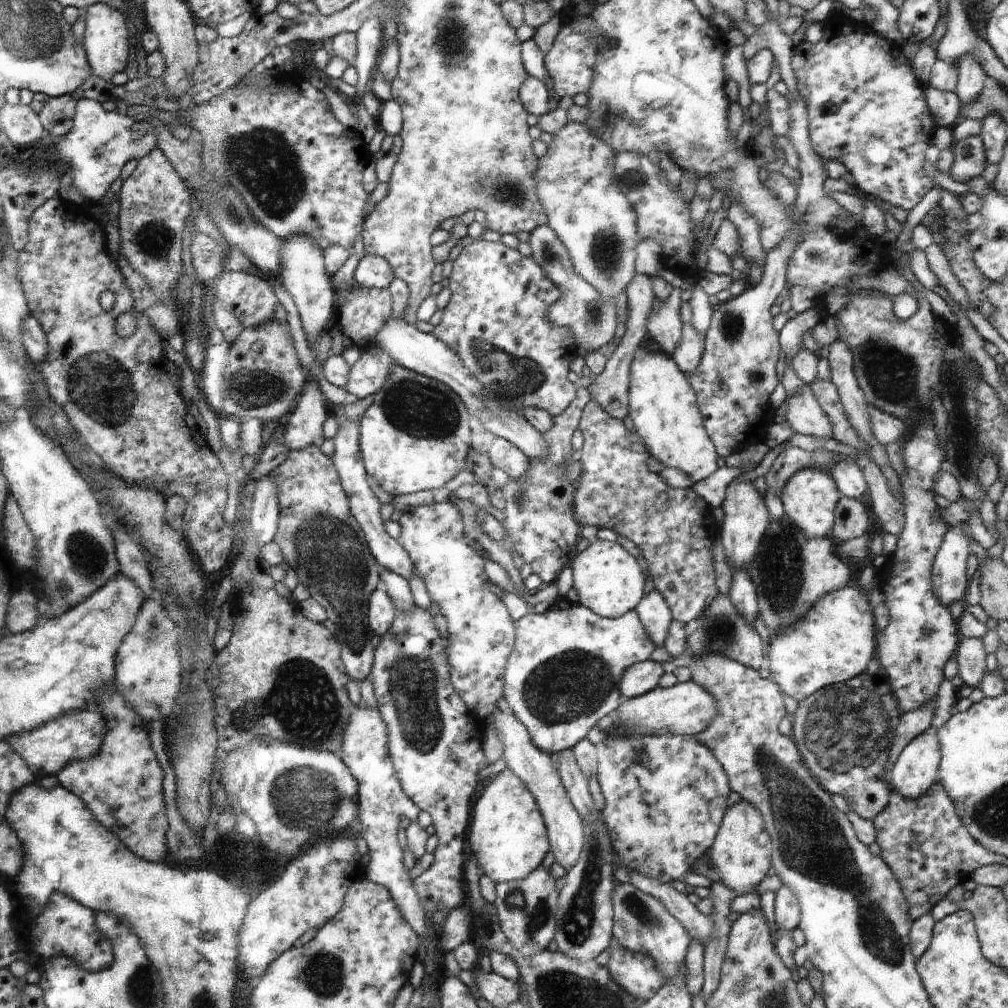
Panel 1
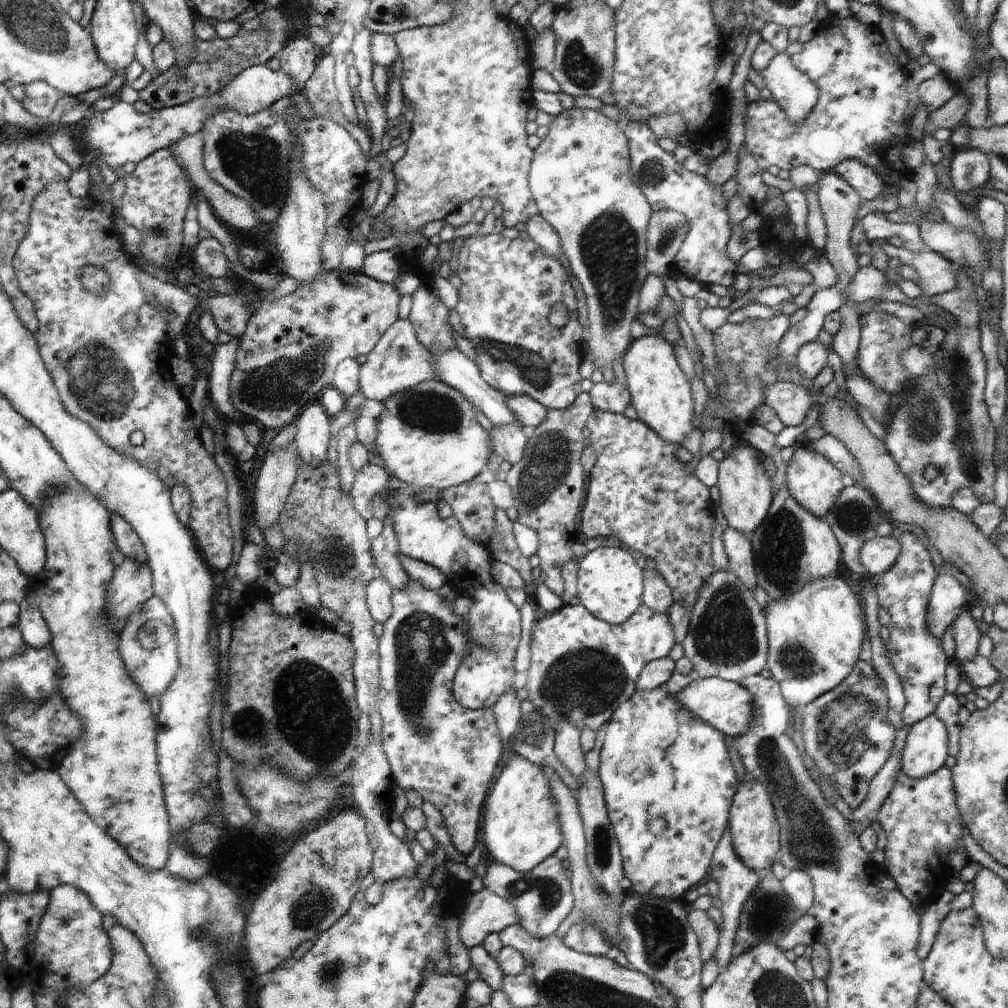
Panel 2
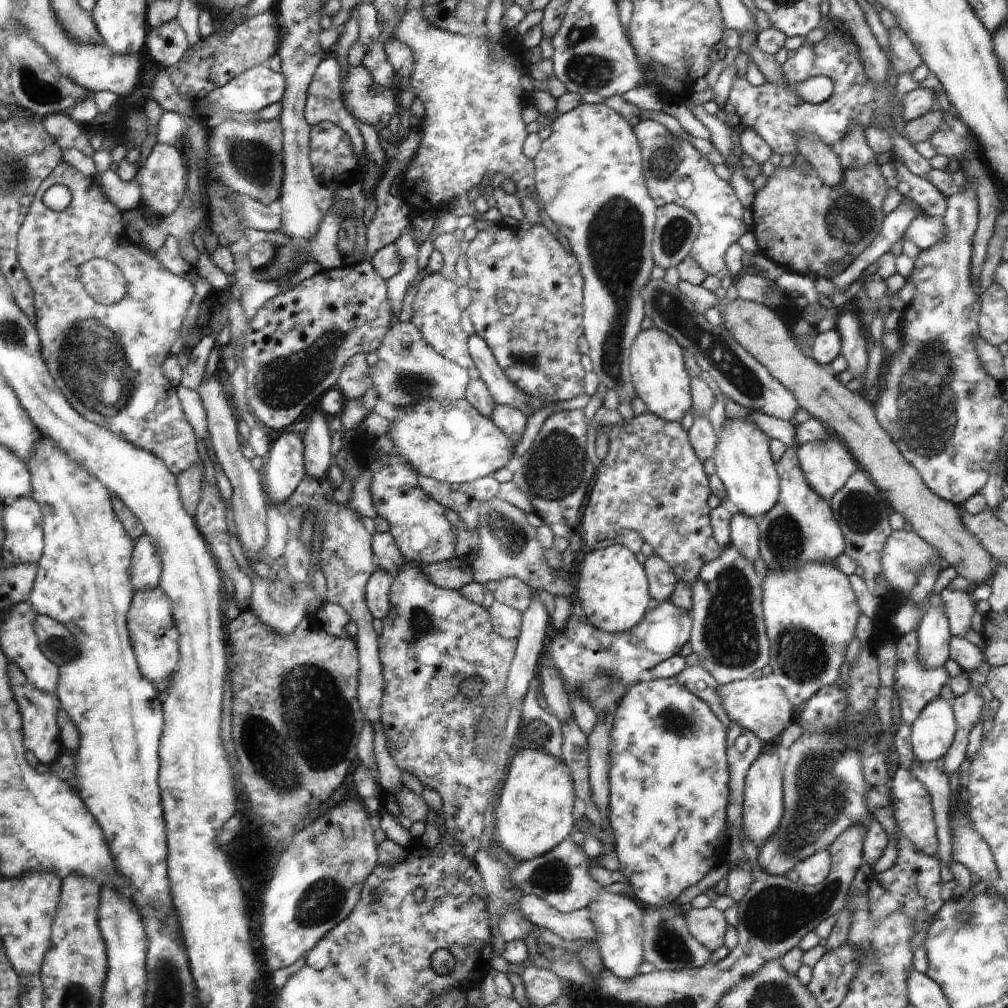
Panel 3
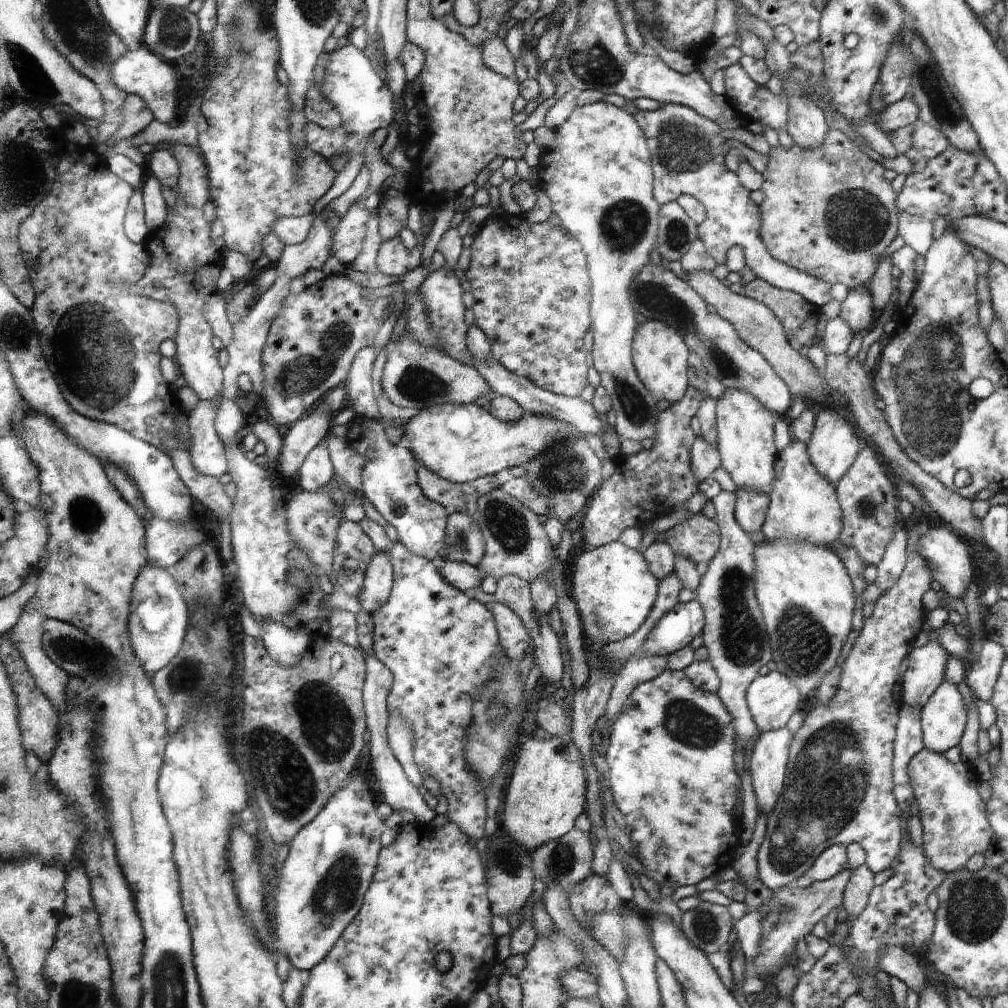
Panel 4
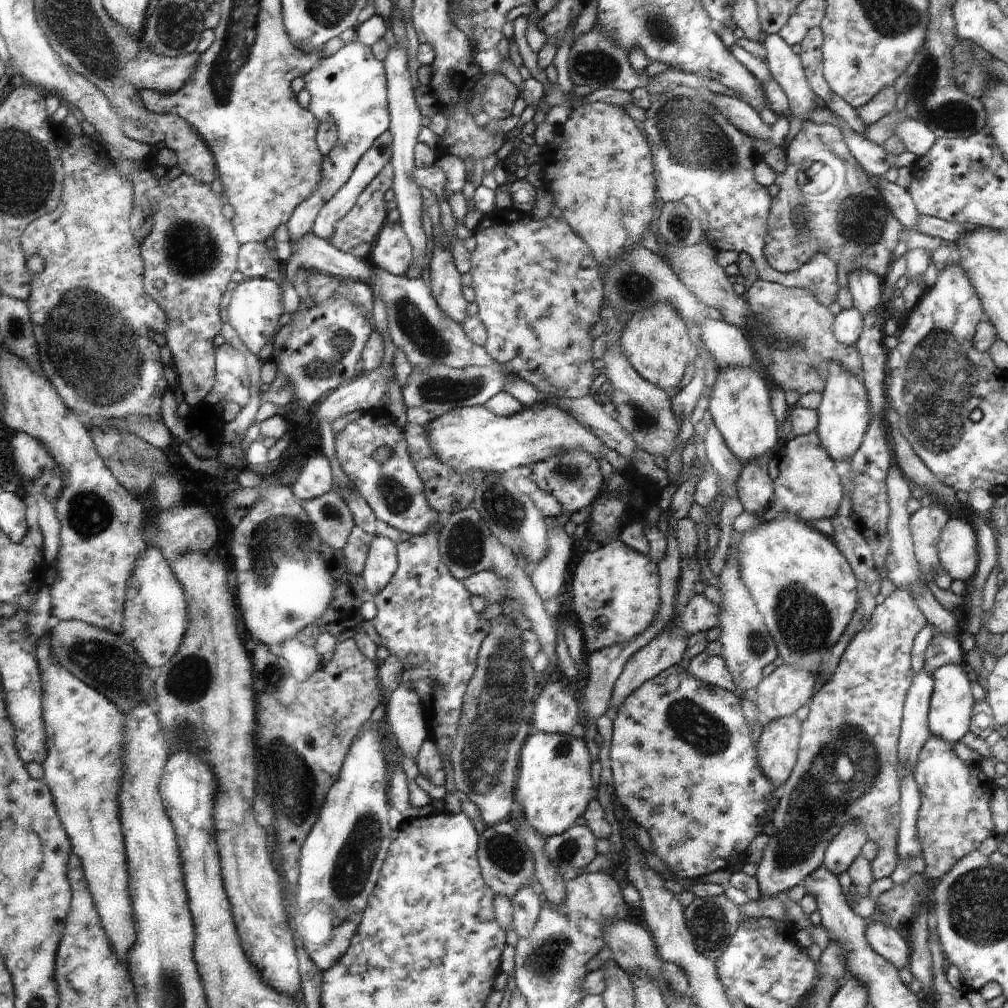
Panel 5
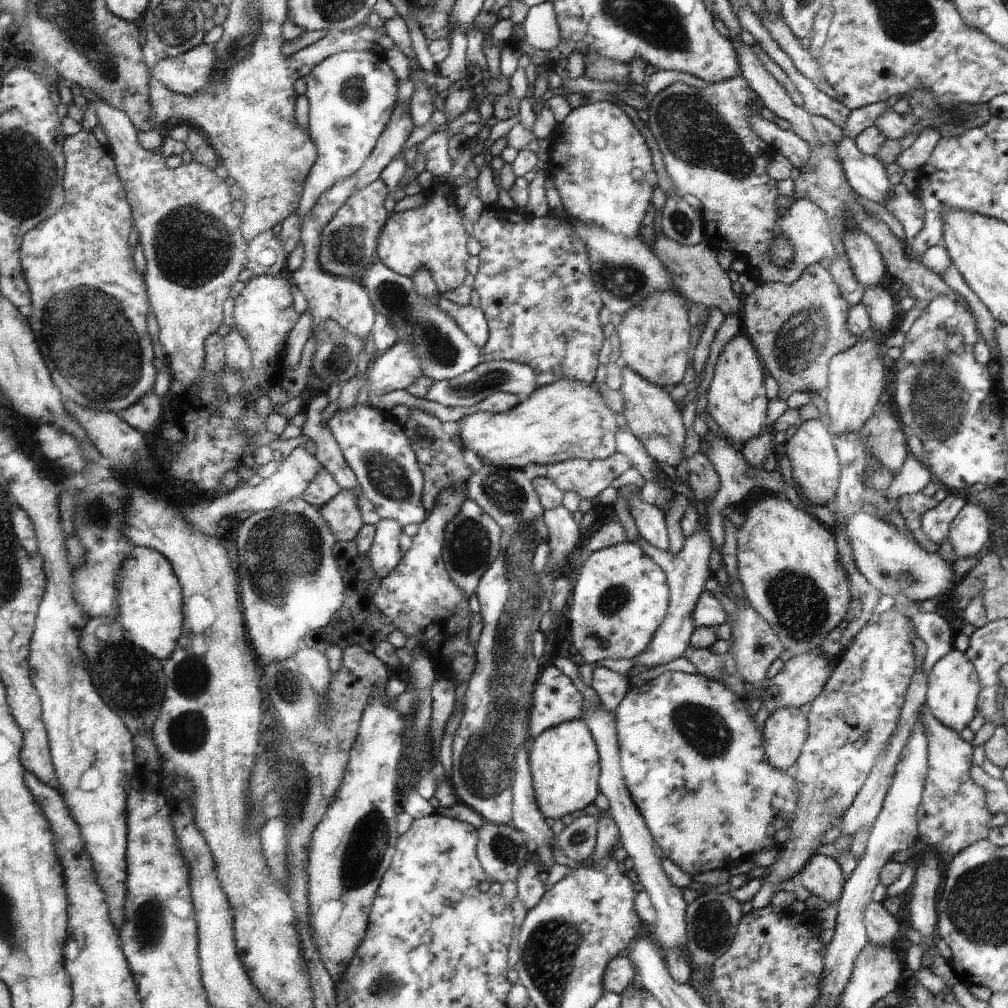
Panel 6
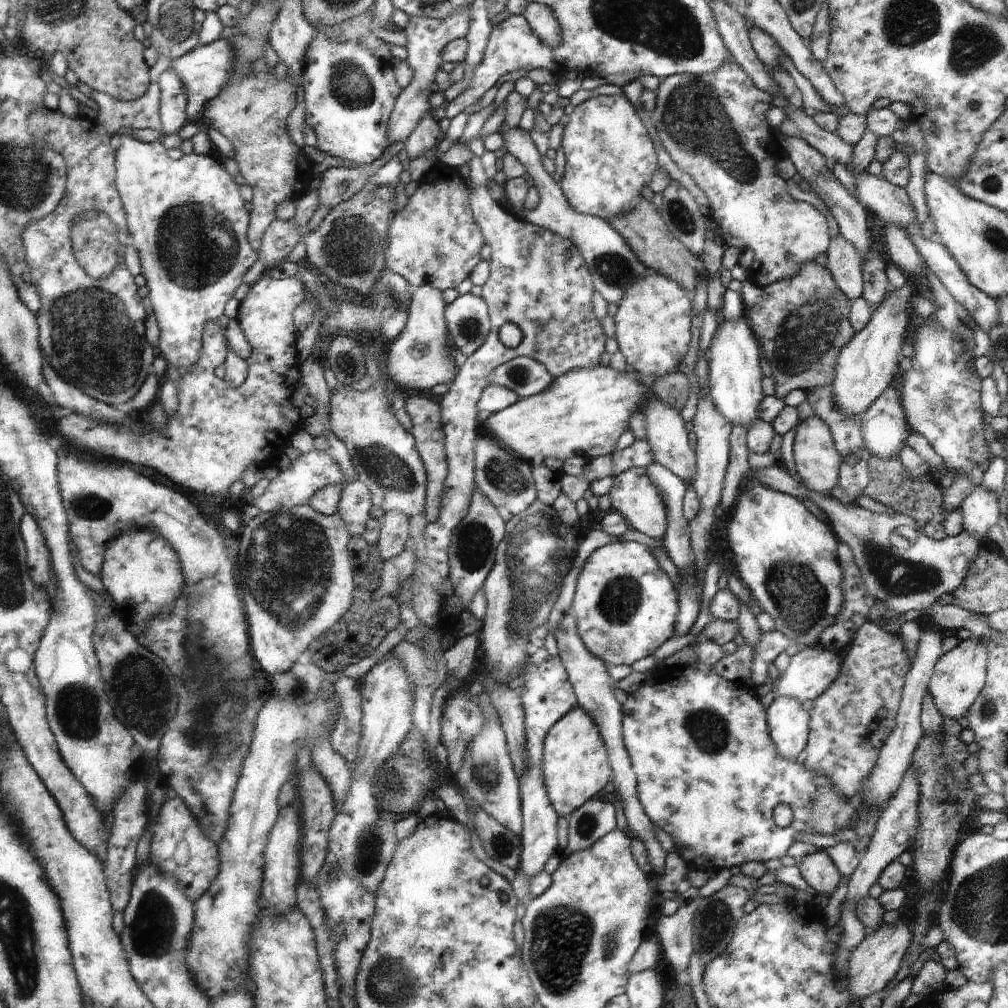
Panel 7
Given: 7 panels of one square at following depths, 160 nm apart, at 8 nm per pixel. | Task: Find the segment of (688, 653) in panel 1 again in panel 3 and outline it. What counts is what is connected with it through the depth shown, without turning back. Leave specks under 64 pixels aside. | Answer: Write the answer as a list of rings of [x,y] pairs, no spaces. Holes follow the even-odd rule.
[[[728,544],[718,559],[703,567],[699,581],[691,588],[694,628],[689,643],[698,655],[700,666],[718,685],[743,681],[758,668],[769,664],[768,636],[762,618],[761,581],[754,576],[753,562]]]

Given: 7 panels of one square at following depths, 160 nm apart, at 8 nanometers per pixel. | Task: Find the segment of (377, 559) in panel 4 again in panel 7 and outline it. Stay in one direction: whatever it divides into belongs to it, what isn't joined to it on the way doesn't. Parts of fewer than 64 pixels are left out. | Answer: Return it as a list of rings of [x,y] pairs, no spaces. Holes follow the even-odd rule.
[[[399,512],[386,513],[381,519],[377,547],[382,560],[388,561],[402,552],[407,544],[409,518]]]

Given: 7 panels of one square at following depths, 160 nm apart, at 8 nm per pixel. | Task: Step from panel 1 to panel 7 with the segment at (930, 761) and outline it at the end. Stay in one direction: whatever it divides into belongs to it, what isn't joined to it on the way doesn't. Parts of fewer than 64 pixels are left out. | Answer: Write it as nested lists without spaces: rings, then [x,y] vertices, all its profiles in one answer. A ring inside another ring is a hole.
[[[980,638],[961,641],[951,651],[943,654],[936,662],[932,678],[929,680],[929,692],[936,708],[943,717],[959,721],[967,716],[968,709],[974,704],[984,688],[987,675],[987,650]]]

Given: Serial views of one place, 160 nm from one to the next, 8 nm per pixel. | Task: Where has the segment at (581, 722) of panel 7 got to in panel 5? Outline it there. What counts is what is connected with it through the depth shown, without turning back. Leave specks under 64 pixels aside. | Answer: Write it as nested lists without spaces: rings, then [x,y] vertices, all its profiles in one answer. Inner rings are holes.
[[[535,731],[523,746],[520,761],[519,785],[516,786],[518,806],[516,820],[524,819],[543,835],[557,835],[572,828],[574,820],[582,816],[590,802],[592,790],[590,754],[586,741],[570,733]]]

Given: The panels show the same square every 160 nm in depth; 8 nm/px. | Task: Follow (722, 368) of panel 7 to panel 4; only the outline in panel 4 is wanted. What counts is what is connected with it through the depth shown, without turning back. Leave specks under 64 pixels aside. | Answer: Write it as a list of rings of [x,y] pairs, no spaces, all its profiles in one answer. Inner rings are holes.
[[[729,388],[725,389],[722,396],[716,398],[717,420],[717,451],[722,468],[730,474],[737,490],[742,487],[748,490],[761,490],[769,494],[774,486],[774,460],[776,460],[776,446],[774,446],[774,413],[765,407],[755,395],[750,392]]]

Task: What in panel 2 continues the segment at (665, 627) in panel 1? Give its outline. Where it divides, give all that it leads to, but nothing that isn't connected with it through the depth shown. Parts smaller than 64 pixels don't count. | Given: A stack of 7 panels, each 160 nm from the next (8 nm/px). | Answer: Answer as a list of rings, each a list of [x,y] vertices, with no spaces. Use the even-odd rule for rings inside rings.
[[[656,568],[646,570],[646,580],[643,583],[643,606],[666,613],[674,601],[671,586]]]

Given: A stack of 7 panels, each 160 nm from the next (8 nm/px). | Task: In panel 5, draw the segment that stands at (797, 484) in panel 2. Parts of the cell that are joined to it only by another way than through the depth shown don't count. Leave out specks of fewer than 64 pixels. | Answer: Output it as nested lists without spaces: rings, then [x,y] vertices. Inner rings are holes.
[[[827,361],[825,387],[817,408],[818,424],[815,431],[821,445],[829,457],[836,463],[850,459],[863,441],[869,425],[869,394],[860,375],[856,376],[845,369],[838,361]]]

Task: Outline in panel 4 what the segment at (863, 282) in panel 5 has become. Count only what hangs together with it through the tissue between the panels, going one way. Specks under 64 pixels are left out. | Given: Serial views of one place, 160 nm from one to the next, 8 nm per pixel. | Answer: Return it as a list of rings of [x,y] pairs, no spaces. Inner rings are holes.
[[[866,284],[850,289],[848,296],[841,302],[839,316],[850,325],[855,336],[868,326],[873,311],[873,296]]]

